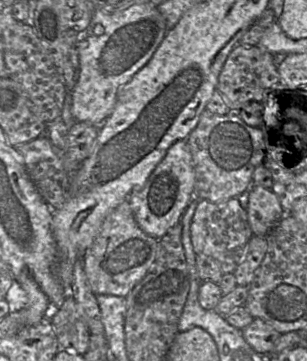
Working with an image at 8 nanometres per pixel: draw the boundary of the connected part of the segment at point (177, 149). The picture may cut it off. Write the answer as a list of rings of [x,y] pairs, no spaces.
[[[178,140],[167,150],[165,157],[152,171],[145,185],[131,193],[128,201],[139,227],[160,240],[180,219],[194,197],[195,173],[192,155],[186,140]]]

